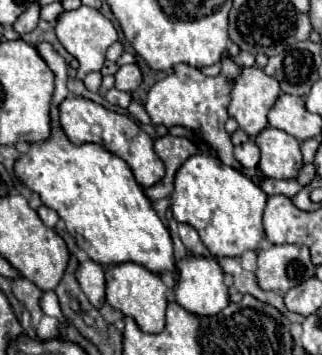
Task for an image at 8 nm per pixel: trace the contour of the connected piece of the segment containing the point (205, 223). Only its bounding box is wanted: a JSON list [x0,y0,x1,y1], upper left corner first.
[171,154,267,256]

